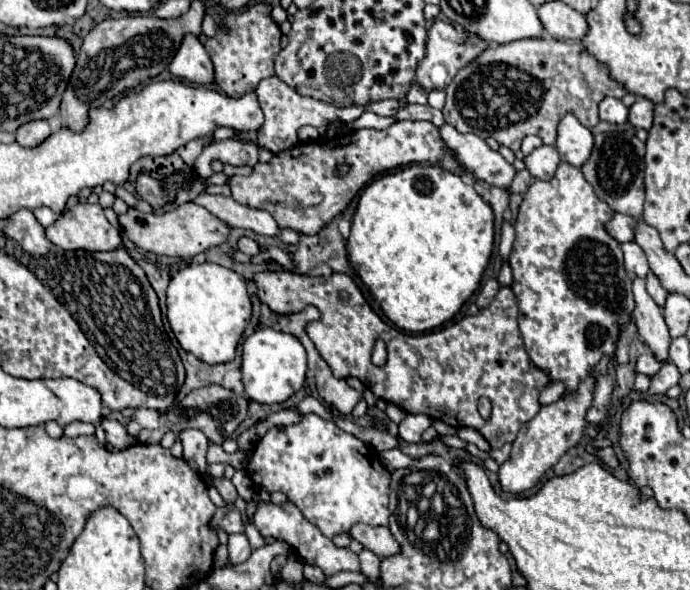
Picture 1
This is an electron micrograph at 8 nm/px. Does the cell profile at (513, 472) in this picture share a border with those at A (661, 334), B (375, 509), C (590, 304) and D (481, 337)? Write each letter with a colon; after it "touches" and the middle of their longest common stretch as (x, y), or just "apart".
A: apart
B: apart
C: touches (591, 399)
D: touches (524, 424)

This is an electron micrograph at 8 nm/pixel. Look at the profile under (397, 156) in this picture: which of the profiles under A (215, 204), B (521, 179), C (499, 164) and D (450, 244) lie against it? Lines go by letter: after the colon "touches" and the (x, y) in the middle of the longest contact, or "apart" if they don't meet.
A: touches (258, 209)
B: apart
C: touches (446, 143)
D: touches (395, 169)

